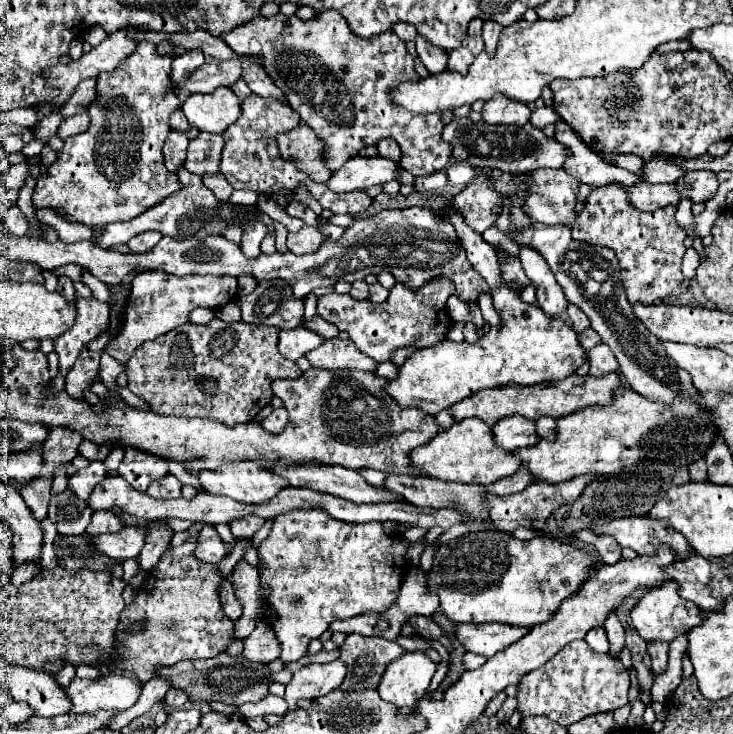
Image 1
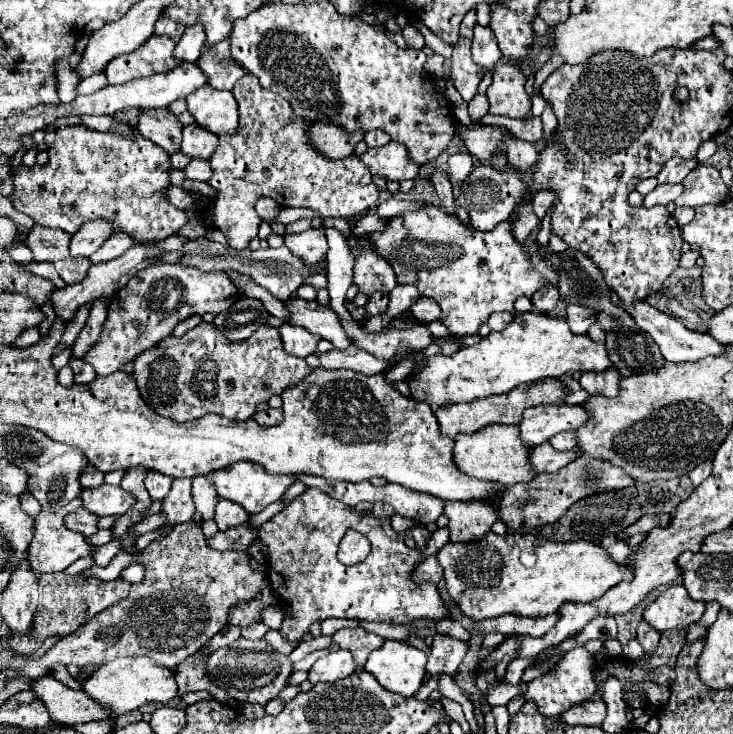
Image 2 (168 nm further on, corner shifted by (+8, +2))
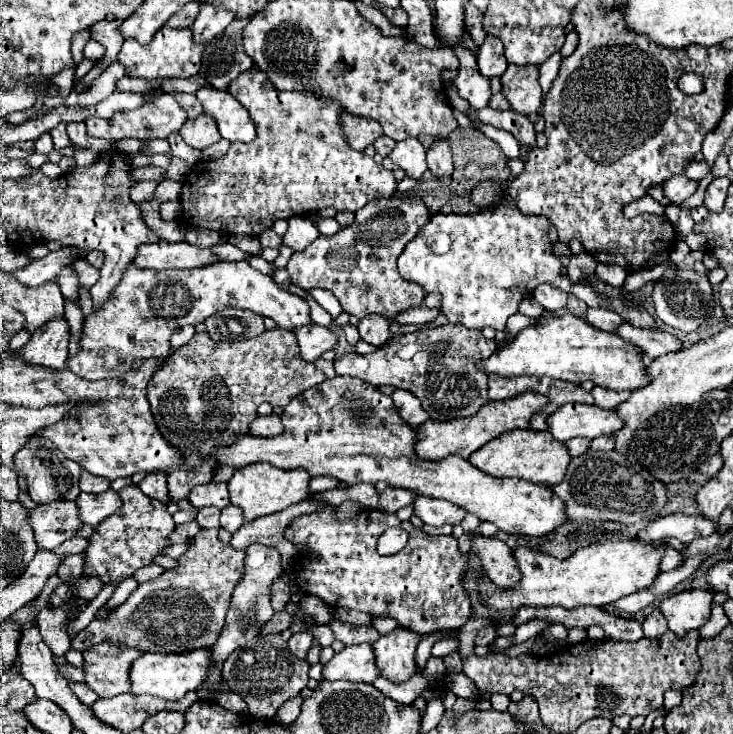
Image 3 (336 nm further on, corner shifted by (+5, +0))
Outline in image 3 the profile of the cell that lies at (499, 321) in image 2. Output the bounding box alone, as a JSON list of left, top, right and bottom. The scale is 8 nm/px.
[505,314,535,334]

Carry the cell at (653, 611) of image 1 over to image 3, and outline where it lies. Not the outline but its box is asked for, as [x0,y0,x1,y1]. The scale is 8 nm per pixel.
[659,590,713,636]

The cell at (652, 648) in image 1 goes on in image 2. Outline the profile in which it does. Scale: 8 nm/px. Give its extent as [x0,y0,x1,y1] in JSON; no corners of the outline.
[636,622,660,652]

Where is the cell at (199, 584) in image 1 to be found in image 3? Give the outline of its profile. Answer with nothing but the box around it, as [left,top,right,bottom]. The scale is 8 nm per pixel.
[71,528,243,654]

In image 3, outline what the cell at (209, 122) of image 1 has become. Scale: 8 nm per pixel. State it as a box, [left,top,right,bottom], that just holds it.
[195,86,255,142]

